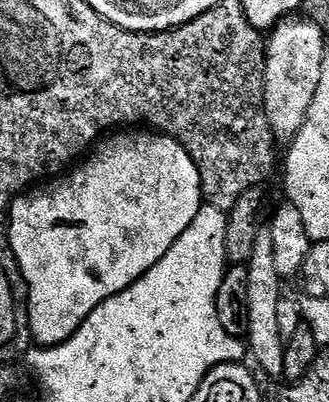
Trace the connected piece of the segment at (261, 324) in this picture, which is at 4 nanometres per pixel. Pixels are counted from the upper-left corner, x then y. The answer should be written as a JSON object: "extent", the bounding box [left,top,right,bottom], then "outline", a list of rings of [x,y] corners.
{"extent":[244,230,286,378],"outline":[[[269,230],[258,233],[249,263],[245,265],[248,274],[248,330],[244,340],[248,345],[249,355],[264,371],[276,378],[282,376],[284,370],[284,354],[286,341],[280,334],[280,325],[276,323],[276,309],[284,298],[282,285],[284,279],[276,270],[276,260],[273,257],[273,238]]]}

